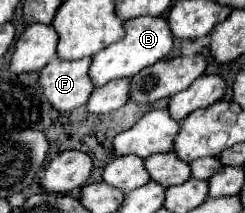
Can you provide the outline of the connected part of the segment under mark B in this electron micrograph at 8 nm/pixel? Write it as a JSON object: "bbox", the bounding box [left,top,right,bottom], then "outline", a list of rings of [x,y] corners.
{"bbox":[90,17,174,87],"outline":[[[136,17],[130,21],[124,21],[124,39],[120,39],[118,43],[108,45],[106,49],[98,51],[92,57],[92,65],[90,65],[90,81],[96,87],[106,85],[112,79],[126,79],[126,77],[134,77],[138,71],[142,71],[148,65],[154,65],[156,61],[168,57],[168,53],[172,51],[172,43],[174,37],[168,29],[168,21],[162,17]]]}

